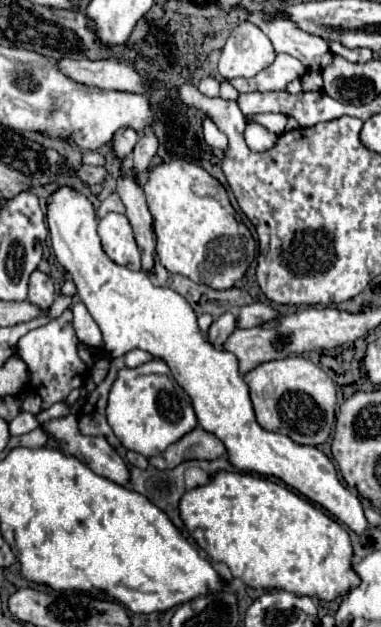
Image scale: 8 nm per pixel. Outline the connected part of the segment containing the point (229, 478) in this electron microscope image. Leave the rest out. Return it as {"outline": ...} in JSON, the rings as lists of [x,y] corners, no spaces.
{"outline":[[[221,471],[213,475],[207,485],[189,489],[183,495],[181,519],[197,545],[211,559],[225,563],[231,569],[233,577],[239,577],[249,587],[283,589],[297,597],[309,595],[321,601],[335,601],[343,593],[349,593],[353,585],[357,585],[357,573],[353,573],[351,563],[353,545],[349,531],[285,485],[255,477],[251,473]]]}

